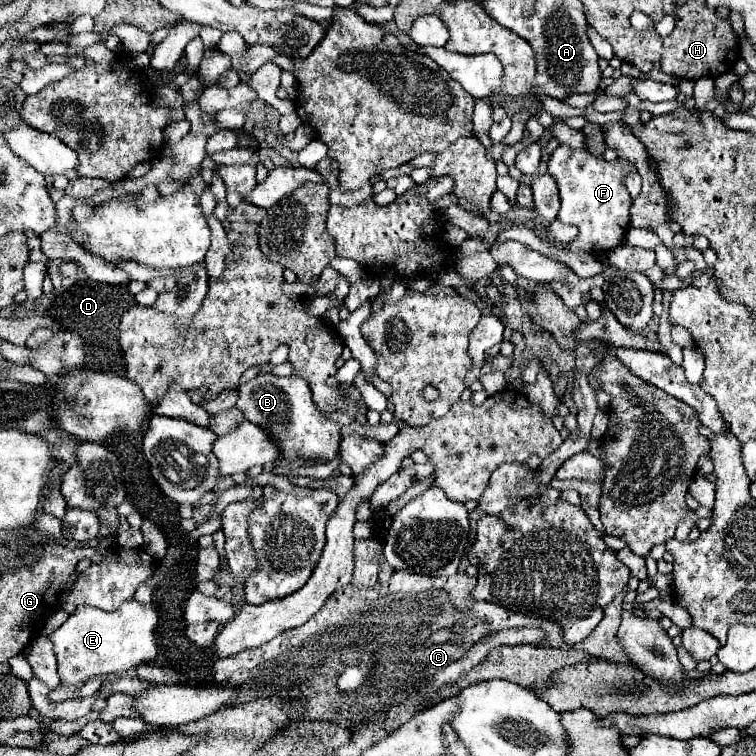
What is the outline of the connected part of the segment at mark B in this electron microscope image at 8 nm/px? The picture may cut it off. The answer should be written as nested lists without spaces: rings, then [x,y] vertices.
[[[261,373],[239,385],[237,393],[237,409],[241,409],[249,421],[259,423],[259,427],[267,427],[273,439],[277,439],[283,457],[287,459],[305,459],[321,463],[335,459],[341,443],[339,431],[345,423],[353,421],[353,417],[343,411],[337,411],[333,415],[321,415],[321,411],[317,411],[315,403],[311,401],[309,383],[293,375],[277,377],[271,373]]]

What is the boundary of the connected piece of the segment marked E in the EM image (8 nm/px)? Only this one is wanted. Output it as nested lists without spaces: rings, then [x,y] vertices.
[[[135,599],[123,603],[117,611],[101,611],[95,607],[77,607],[69,619],[49,635],[53,651],[57,657],[59,677],[67,685],[79,685],[93,677],[103,677],[109,673],[123,673],[131,667],[155,659],[155,627],[159,615],[153,607],[145,607]]]

